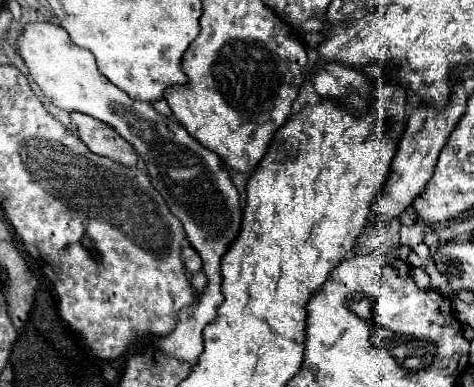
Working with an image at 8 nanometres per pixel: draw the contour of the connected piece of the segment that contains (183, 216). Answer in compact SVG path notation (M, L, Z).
M41 21L25 23L17 37L17 53L25 61L33 81L53 105L65 111L81 111L109 123L123 139L127 139L135 147L135 151L147 163L147 171L155 189L163 195L173 215L183 223L191 247L203 259L203 271L209 283L199 301L179 313L179 323L175 331L165 337L175 343L157 339L155 347L167 357L195 365L195 361L203 353L203 329L215 319L217 309L223 303L219 261L241 227L239 193L231 183L229 173L223 169L219 155L205 149L173 117L157 113L151 103L131 99L129 95L125 95L125 91L105 79L95 65L95 57L87 49L73 45L69 33L61 25Z

